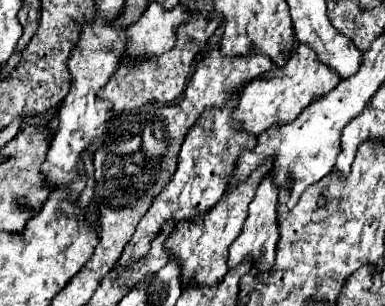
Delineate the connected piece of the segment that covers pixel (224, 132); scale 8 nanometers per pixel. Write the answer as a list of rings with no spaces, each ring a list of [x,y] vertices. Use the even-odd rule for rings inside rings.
[[[232,98],[232,102],[224,110],[220,110],[220,114],[212,114],[212,118],[204,118],[204,122],[198,122],[196,128],[190,130],[188,138],[184,138],[184,146],[178,158],[178,170],[172,176],[172,182],[164,186],[164,194],[160,194],[160,198],[154,198],[152,205],[140,220],[136,228],[138,234],[135,231],[134,240],[129,241],[130,246],[138,244],[136,238],[140,240],[140,228],[142,228],[142,236],[146,234],[153,240],[165,222],[173,220],[177,223],[180,220],[192,220],[204,216],[222,198],[224,182],[228,182],[228,174],[232,174],[232,170],[236,168],[240,154],[248,148],[254,148],[256,144],[256,138],[244,134],[242,130],[232,128],[230,114],[234,106],[236,106],[236,98]]]

